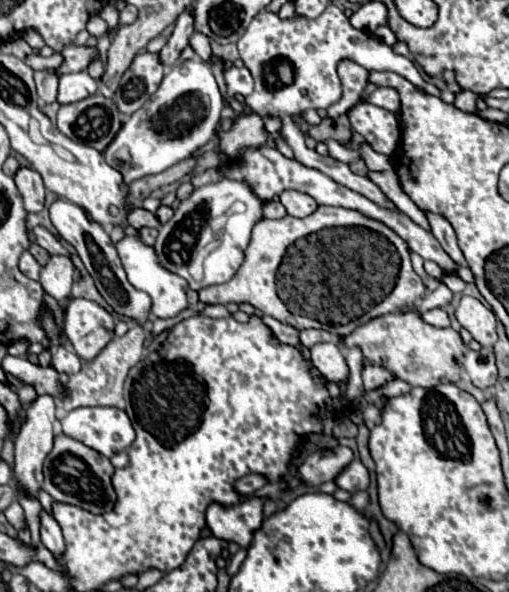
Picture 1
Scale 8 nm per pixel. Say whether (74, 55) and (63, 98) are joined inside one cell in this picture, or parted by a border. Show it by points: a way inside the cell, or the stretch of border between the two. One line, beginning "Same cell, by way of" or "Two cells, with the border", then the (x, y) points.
Two cells, with the border (59, 77), (66, 74), (88, 71)

